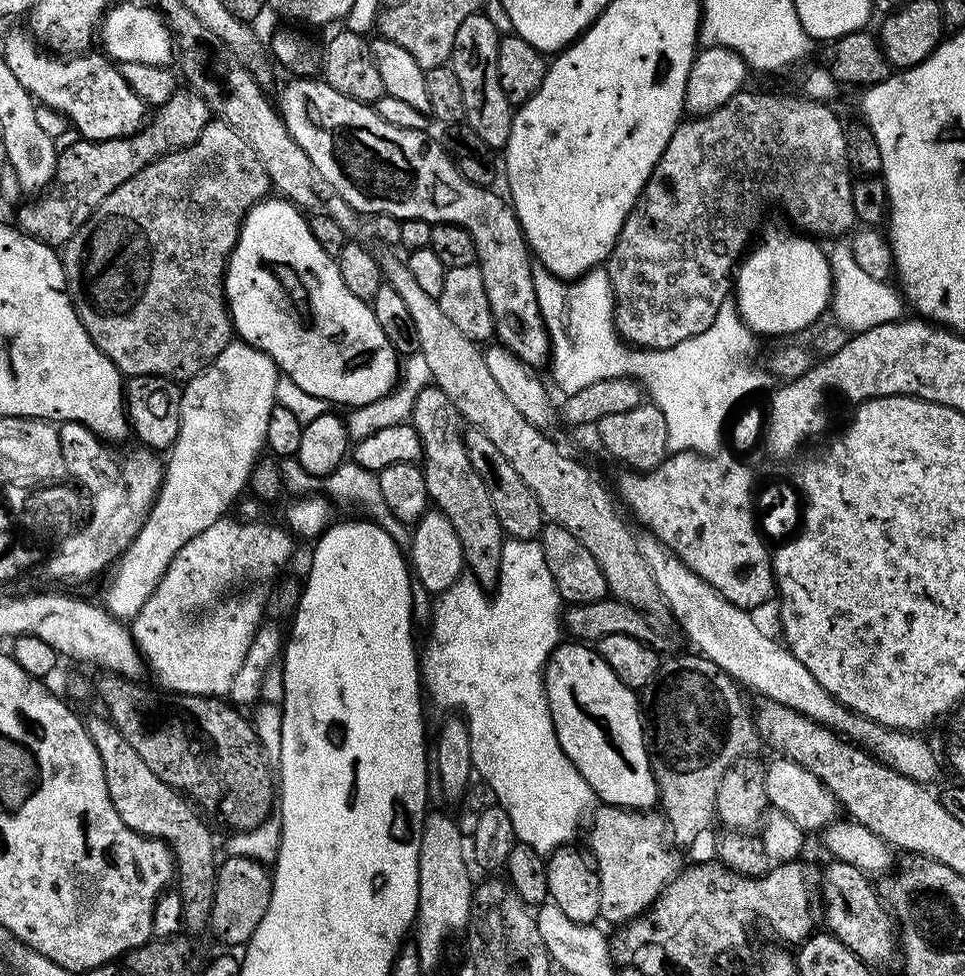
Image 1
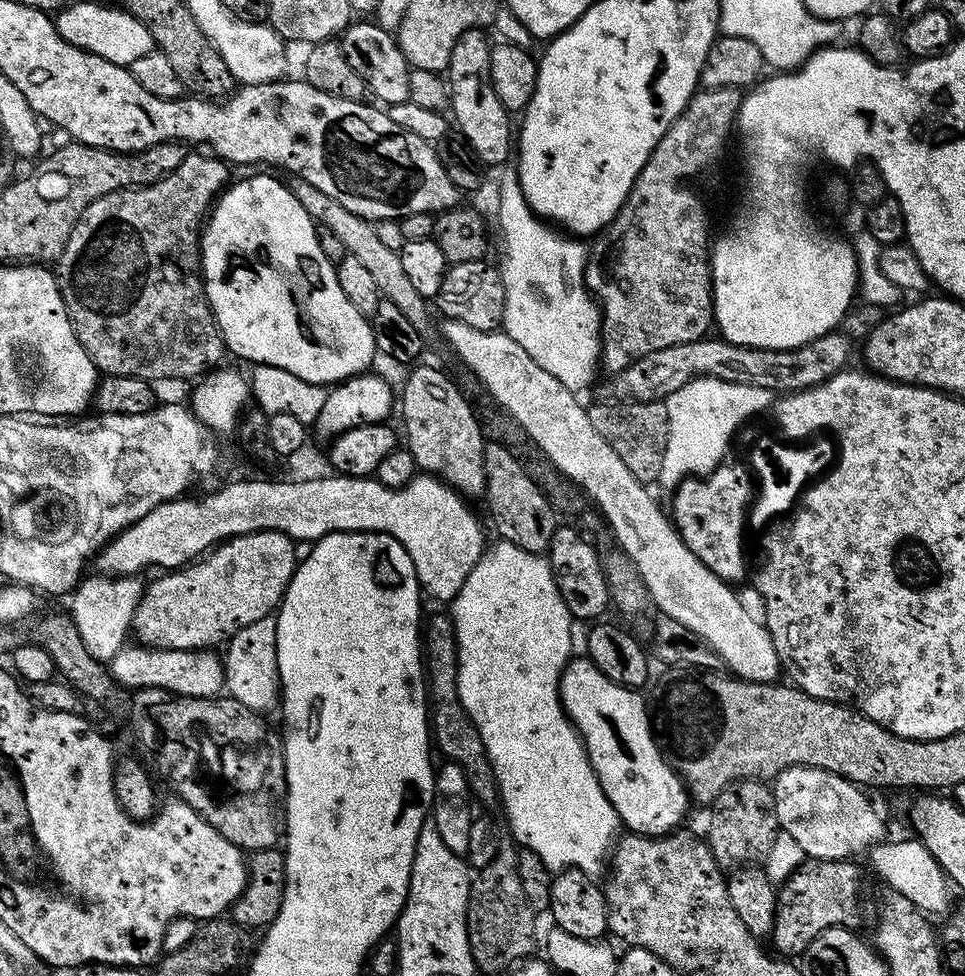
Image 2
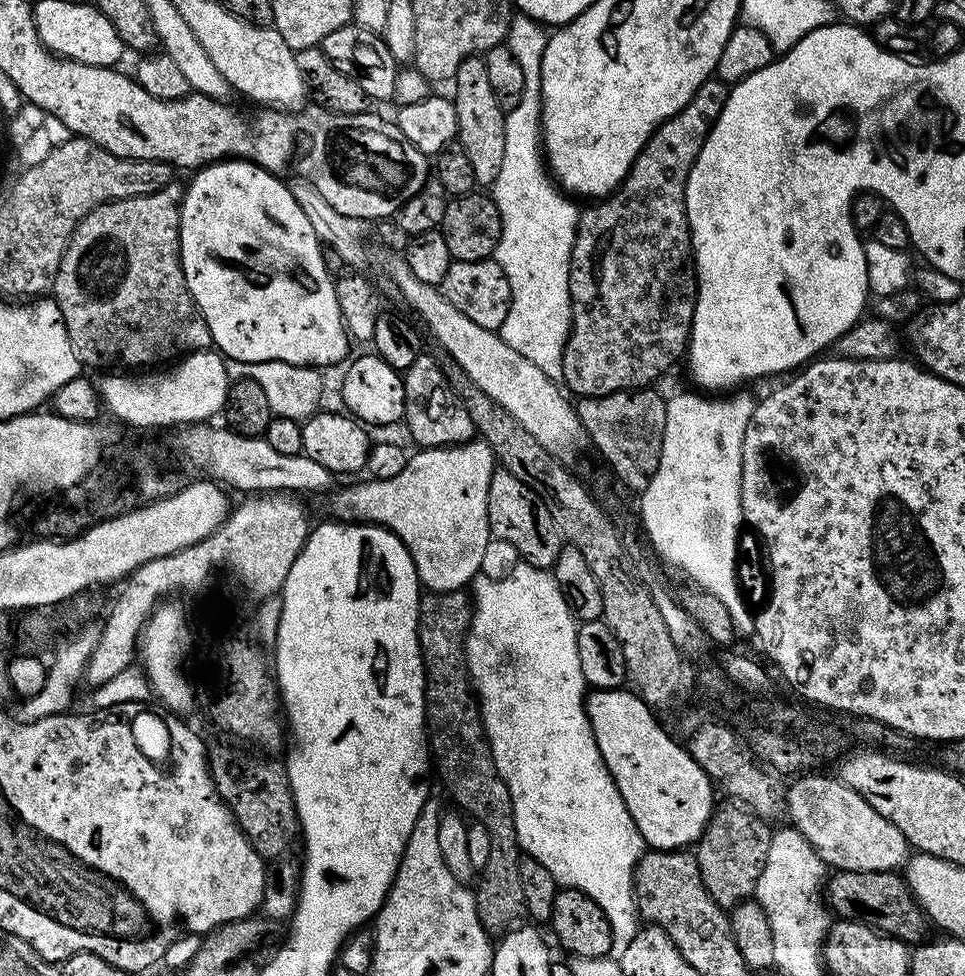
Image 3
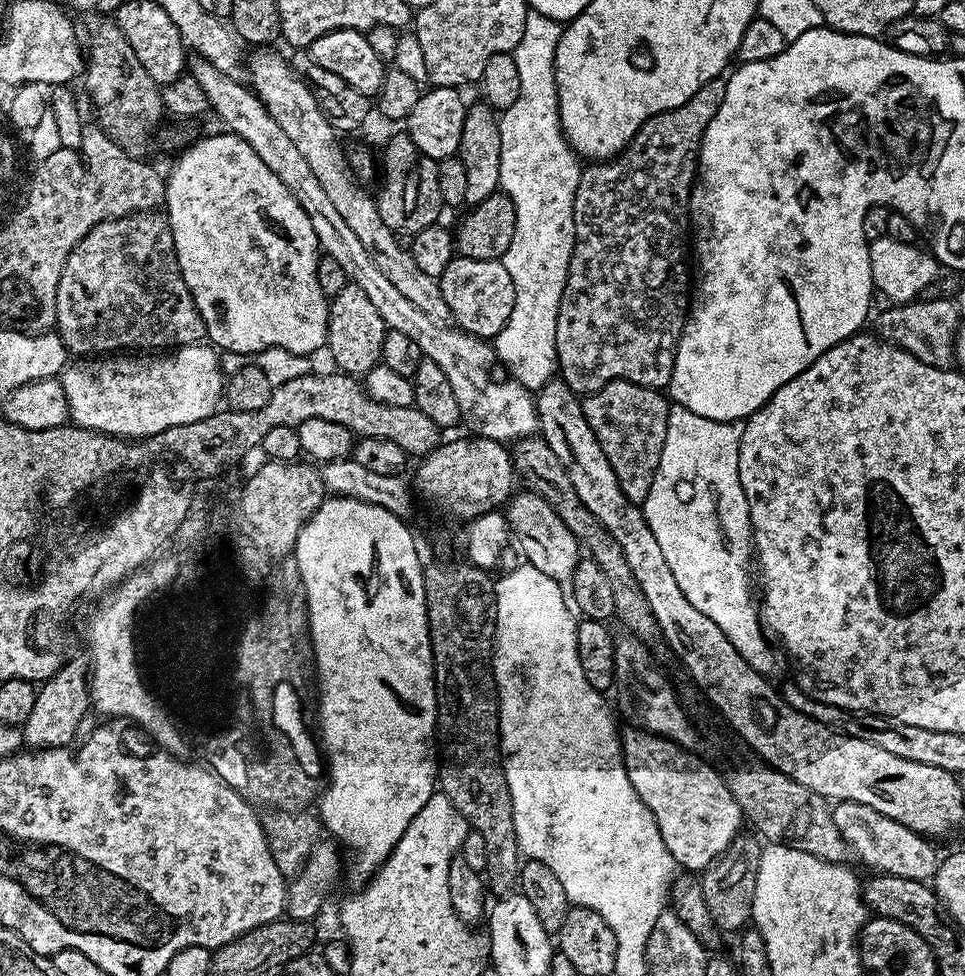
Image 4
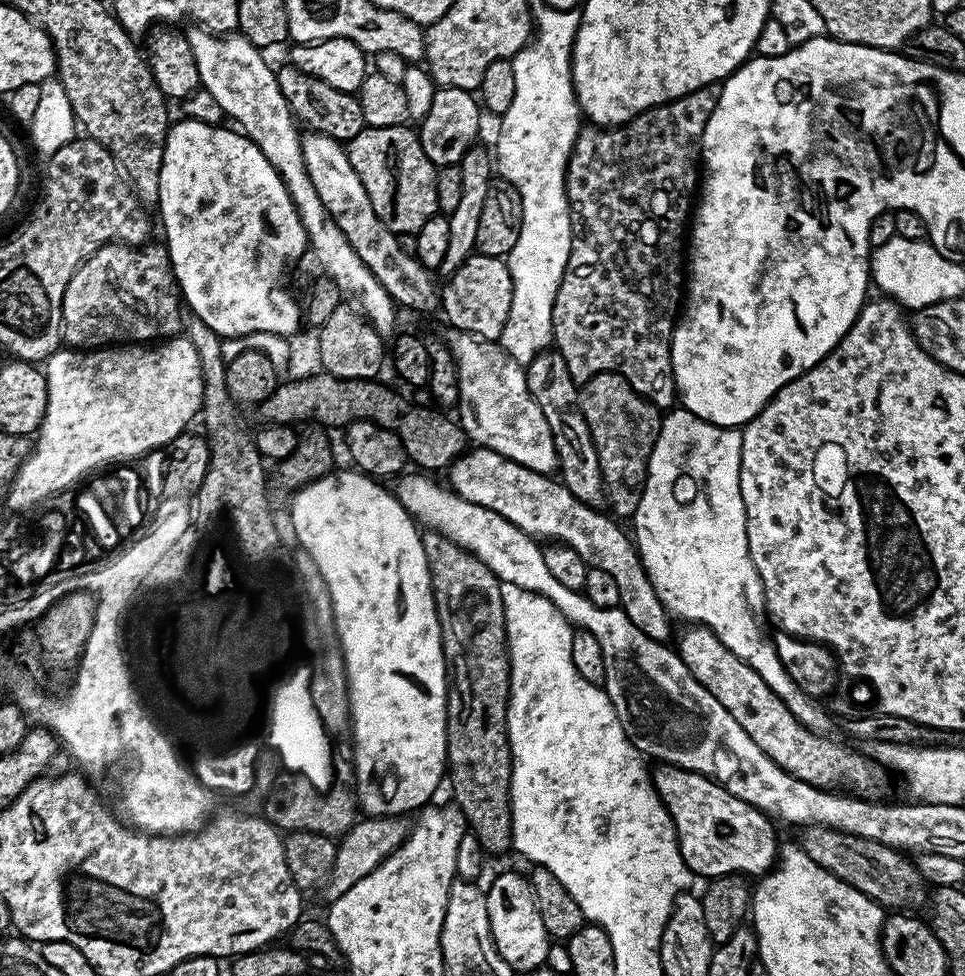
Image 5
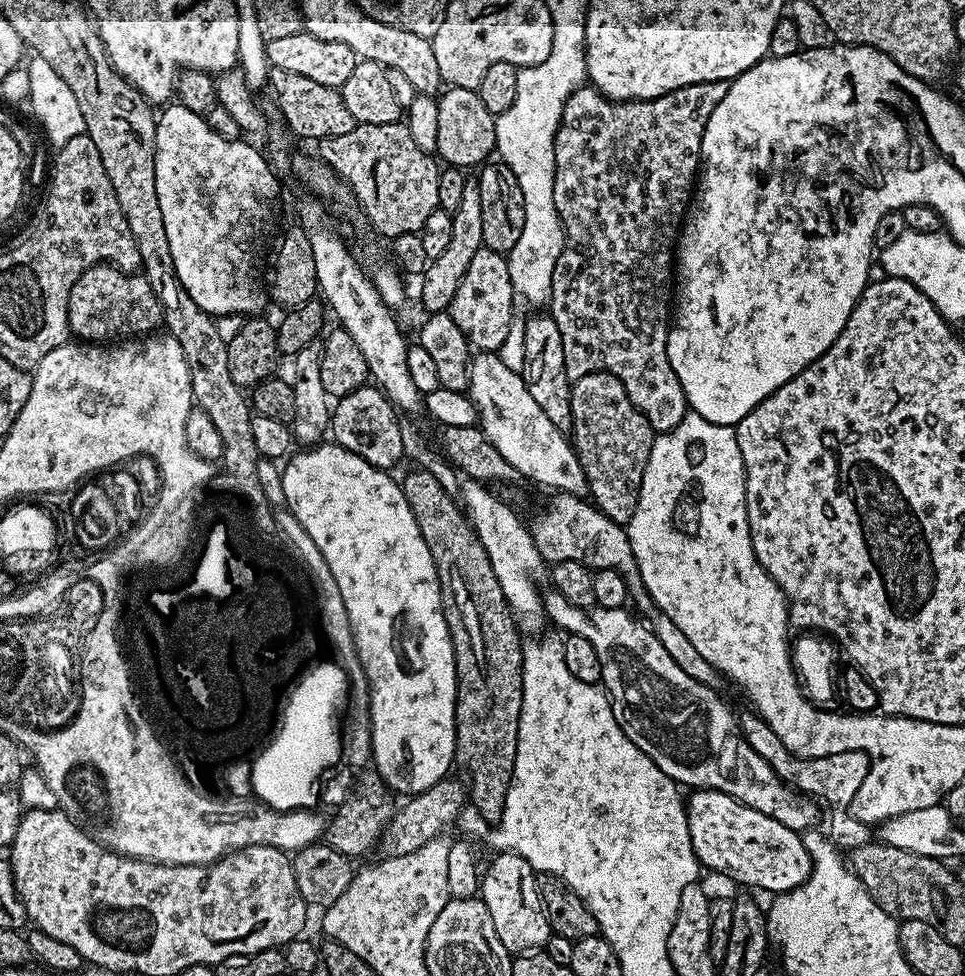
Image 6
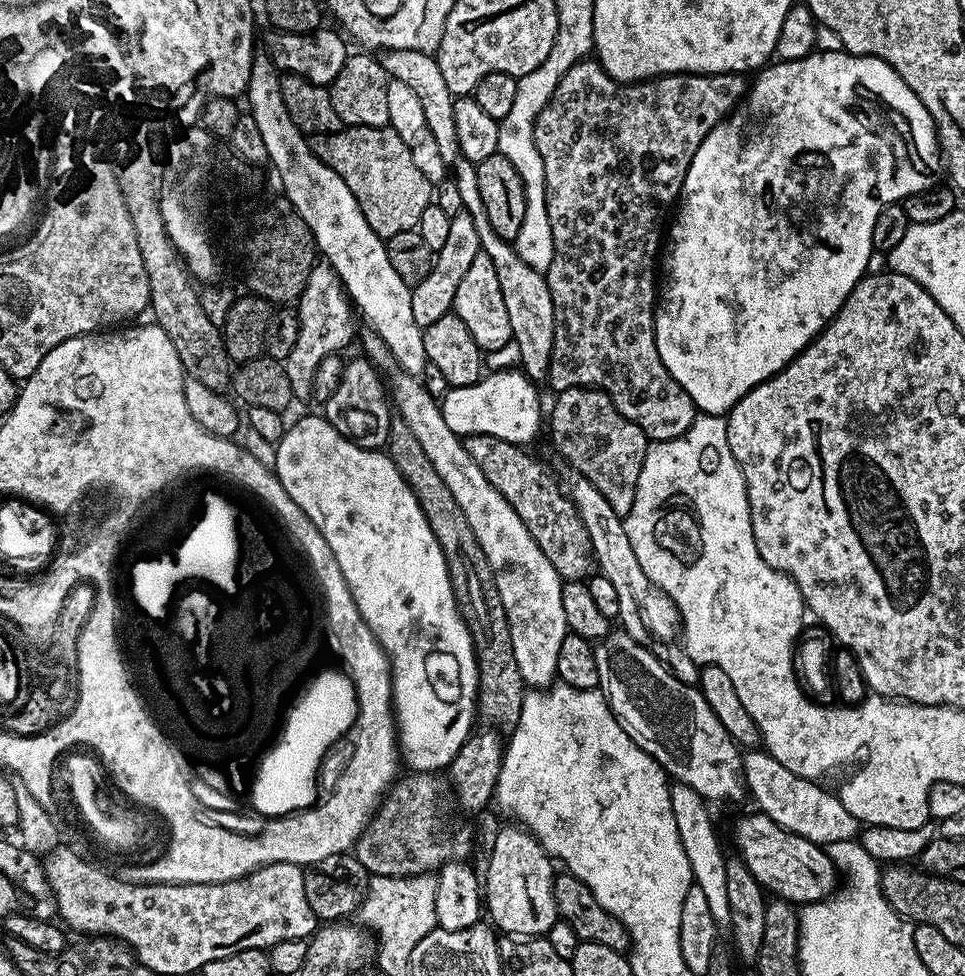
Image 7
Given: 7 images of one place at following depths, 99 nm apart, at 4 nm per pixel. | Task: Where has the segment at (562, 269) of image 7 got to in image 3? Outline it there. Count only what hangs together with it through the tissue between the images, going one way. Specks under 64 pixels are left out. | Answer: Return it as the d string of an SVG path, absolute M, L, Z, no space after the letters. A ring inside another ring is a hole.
M710 78L701 88L696 91L694 98L678 110L670 119L657 128L656 133L646 142L646 146L638 154L638 158L628 171L628 176L623 184L616 189L614 195L607 201L608 208L601 212L588 212L579 217L576 230L576 244L572 248L572 273L568 281L572 291L572 314L574 317L574 338L569 339L568 347L564 350L564 370L562 373L563 383L568 383L569 393L577 392L577 397L585 396L605 396L611 392L621 390L631 390L641 386L648 386L653 383L652 376L656 376L671 360L676 360L685 355L686 345L692 334L692 319L696 309L696 270L694 267L694 257L692 255L692 232L688 228L688 215L684 205L684 187L688 181L690 170L706 142L708 132L712 129L712 124L728 100L730 88L725 81L719 78Z

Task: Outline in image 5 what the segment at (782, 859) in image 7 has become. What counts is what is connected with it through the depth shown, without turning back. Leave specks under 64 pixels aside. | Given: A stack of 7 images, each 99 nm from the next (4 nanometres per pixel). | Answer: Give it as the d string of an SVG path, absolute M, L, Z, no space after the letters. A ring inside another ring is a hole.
M660 764L657 769L652 772L652 784L668 808L668 813L678 834L682 858L690 871L697 877L708 876L707 878L731 876L733 874L743 874L748 878L759 878L764 873L773 871L778 859L777 825L765 816L759 808L742 802L742 798L730 794L715 780L706 778L697 772L687 772L672 764Z

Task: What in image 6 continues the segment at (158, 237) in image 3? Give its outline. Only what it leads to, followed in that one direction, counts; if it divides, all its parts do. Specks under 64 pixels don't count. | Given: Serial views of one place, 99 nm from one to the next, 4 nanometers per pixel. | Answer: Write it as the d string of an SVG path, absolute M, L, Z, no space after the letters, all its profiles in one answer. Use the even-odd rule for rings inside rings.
M111 264L87 268L74 284L68 299L68 326L73 337L84 342L116 342L121 338L144 338L164 323L164 310L150 282L143 274L129 274Z

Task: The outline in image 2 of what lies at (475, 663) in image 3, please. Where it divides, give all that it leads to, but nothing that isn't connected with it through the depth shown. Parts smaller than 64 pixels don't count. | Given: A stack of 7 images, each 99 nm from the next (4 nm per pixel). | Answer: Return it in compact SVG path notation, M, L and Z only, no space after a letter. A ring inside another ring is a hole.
M497 539L496 544L489 543L485 551L480 555L480 560L466 574L466 582L462 582L462 590L450 602L450 615L456 638L456 689L461 698L468 696L492 696L492 740L490 736L490 759L492 768L498 777L498 800L504 803L504 812L508 815L508 828L512 831L511 839L520 848L529 848L542 862L546 862L549 870L563 870L576 868L579 872L585 872L587 876L599 877L599 872L606 868L606 861L614 847L614 841L621 831L620 816L614 810L610 798L602 790L598 782L595 770L590 766L588 754L584 750L584 742L580 733L576 731L571 720L564 712L564 705L560 702L560 676L564 673L564 667L568 664L572 652L572 624L574 618L568 612L566 602L562 602L562 594L554 582L552 568L548 565L547 555L522 550L522 546L514 546L514 542ZM524 731L524 744L519 744L520 736L516 732Z

